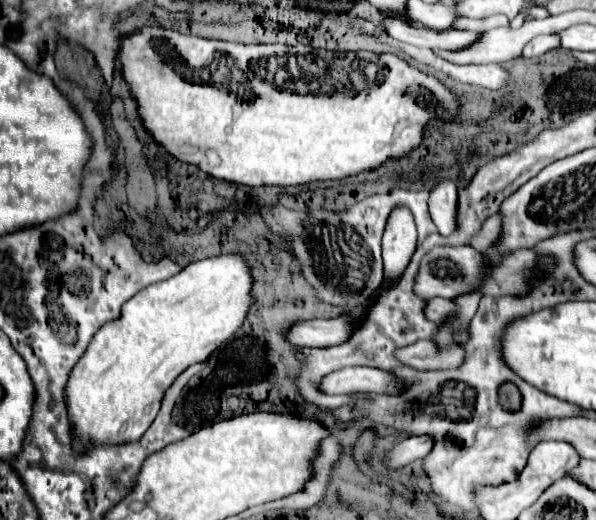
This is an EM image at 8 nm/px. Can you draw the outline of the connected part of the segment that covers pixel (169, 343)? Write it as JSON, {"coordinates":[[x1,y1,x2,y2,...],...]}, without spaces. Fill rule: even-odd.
{"coordinates":[[215,256,185,266,169,280,157,282,141,290,129,302,123,304,121,316,103,324,91,338,85,354,79,358,69,374,65,386,65,406,71,422,73,450,85,454,101,444,129,444,141,440,141,436,153,424,161,398,173,380,189,366,205,362,211,352,243,324,251,306,251,274,241,256]]}

